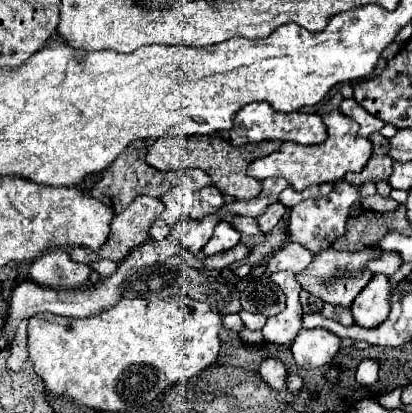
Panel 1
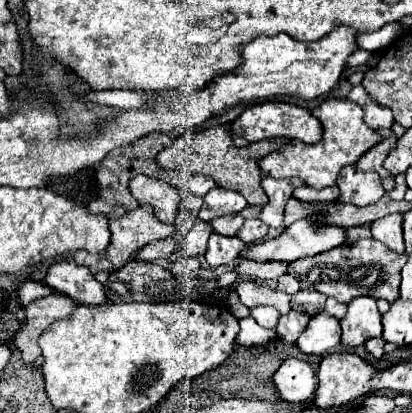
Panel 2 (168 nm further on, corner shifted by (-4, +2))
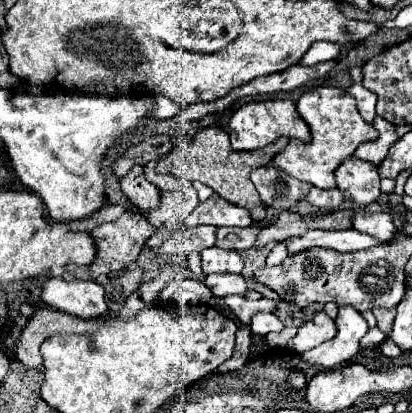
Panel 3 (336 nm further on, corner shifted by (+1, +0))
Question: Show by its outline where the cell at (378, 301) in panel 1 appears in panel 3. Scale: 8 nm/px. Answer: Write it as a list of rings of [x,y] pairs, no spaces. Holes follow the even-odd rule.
[[[341,306],[335,322],[337,322],[337,336],[313,350],[303,352],[299,356],[301,362],[305,362],[307,366],[333,370],[339,368],[341,364],[347,364],[359,352],[359,340],[369,330],[363,316],[351,306]]]

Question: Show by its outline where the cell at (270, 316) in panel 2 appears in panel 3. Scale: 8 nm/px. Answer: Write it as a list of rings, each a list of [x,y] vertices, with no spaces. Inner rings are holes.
[[[259,312],[251,318],[251,324],[249,324],[251,332],[257,334],[257,336],[267,336],[269,332],[281,332],[283,330],[283,324],[281,320],[275,316],[275,314],[269,314],[269,312]]]

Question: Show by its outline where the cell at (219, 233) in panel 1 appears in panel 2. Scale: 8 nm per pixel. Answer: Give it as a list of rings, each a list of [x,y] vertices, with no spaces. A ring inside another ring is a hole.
[[[212,234],[208,240],[208,252],[206,252],[206,262],[210,266],[220,266],[228,264],[234,258],[238,258],[240,250],[244,248],[244,242],[238,236],[224,236],[224,234]]]

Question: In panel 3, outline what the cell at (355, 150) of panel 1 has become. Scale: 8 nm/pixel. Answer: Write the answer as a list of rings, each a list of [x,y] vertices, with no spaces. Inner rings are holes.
[[[323,84],[323,86],[317,86],[317,88],[309,88],[305,90],[299,100],[295,102],[295,108],[297,112],[301,114],[301,118],[309,124],[311,128],[311,142],[301,142],[301,140],[291,140],[287,144],[285,150],[281,150],[273,162],[285,170],[287,174],[299,178],[299,180],[305,180],[321,190],[329,190],[329,188],[335,188],[335,168],[353,156],[355,148],[363,142],[371,142],[377,138],[377,130],[367,124],[359,110],[357,110],[357,104],[355,104],[355,98],[345,92],[343,88],[339,86],[333,86],[333,84]]]

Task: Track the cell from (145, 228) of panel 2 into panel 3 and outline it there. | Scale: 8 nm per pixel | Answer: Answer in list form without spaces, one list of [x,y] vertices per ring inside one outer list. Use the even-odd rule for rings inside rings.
[[[123,212],[121,218],[117,218],[115,222],[107,222],[101,226],[95,226],[89,234],[95,240],[95,260],[89,266],[89,276],[91,280],[95,280],[99,274],[111,274],[111,272],[119,272],[123,268],[127,268],[133,260],[137,260],[137,256],[141,254],[145,242],[149,236],[153,236],[155,228],[149,224],[149,220],[143,214],[131,214],[131,212]]]

